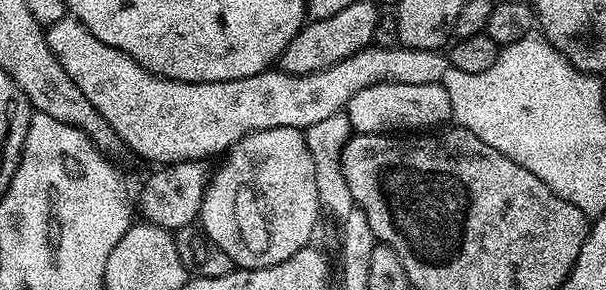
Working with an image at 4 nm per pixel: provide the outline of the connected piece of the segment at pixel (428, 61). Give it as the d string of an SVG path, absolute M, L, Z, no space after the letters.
M72 16L48 26L45 30L45 39L51 52L55 52L55 60L63 64L67 76L71 76L71 80L79 84L83 96L87 96L87 100L91 100L91 104L99 108L103 120L111 124L111 128L122 138L126 147L149 162L157 162L153 164L209 160L212 154L224 155L235 143L243 140L243 136L267 128L295 128L305 131L311 124L327 120L327 116L342 113L360 90L368 90L370 86L380 82L436 86L443 75L451 69L448 57L441 50L424 50L402 45L389 49L370 44L365 49L347 56L347 60L339 60L339 64L331 68L310 74L286 74L280 68L270 68L262 74L239 80L180 82L170 78L159 78L150 70L144 70L138 62L131 60L131 56L119 52L119 48L103 44L99 36L92 34L78 18Z

